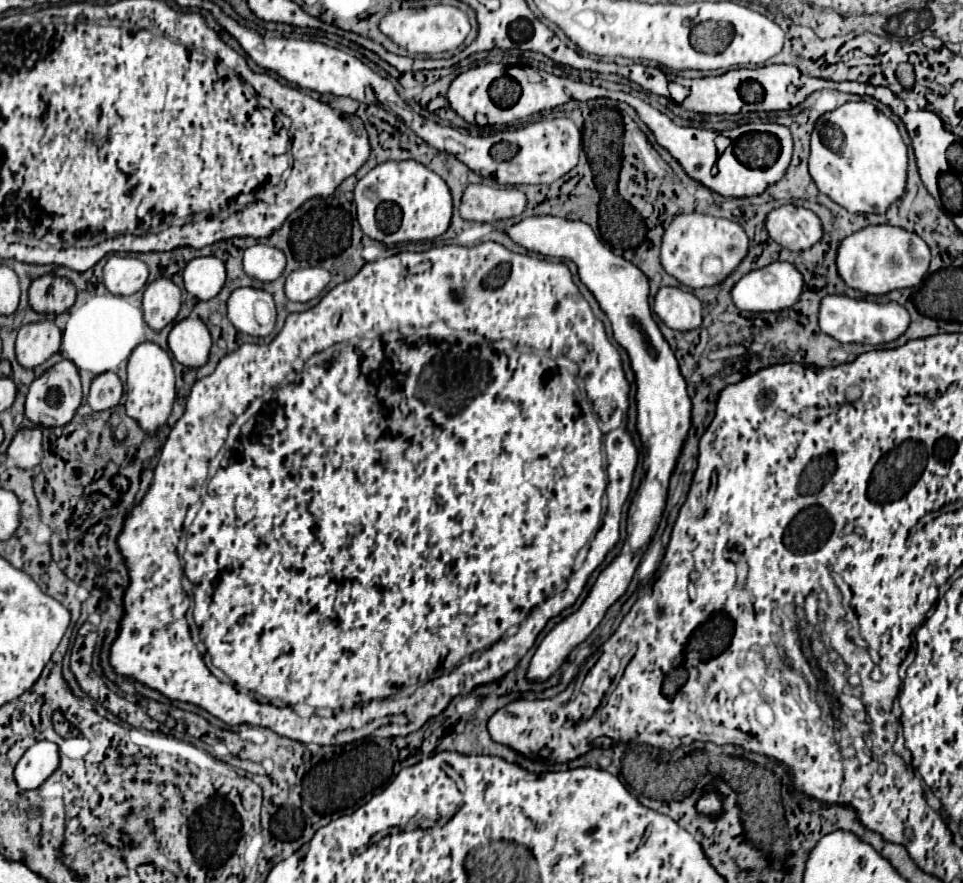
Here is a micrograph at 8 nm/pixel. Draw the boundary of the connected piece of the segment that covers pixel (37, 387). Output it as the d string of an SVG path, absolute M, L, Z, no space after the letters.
M63 359L57 365L53 365L51 369L47 369L47 373L43 377L39 377L37 381L31 383L27 401L25 401L25 417L31 423L35 423L37 427L61 427L73 419L75 411L81 405L81 399L83 399L83 391L81 391L79 371L71 361Z

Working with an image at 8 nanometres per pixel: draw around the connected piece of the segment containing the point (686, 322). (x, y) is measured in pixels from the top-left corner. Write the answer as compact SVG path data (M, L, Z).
M661 287L653 309L667 327L677 331L697 329L703 321L701 301L693 293L679 287Z

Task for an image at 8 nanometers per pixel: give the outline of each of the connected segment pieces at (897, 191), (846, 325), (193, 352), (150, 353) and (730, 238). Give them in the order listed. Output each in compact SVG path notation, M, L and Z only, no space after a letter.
M851 101L819 117L811 135L809 173L817 189L849 213L887 213L907 185L907 145L897 125L867 101Z
M827 295L821 301L819 309L819 327L823 333L829 337L837 339L839 343L861 343L861 345L883 345L891 343L897 337L901 337L911 319L905 307L899 303L875 303L875 301L865 301L865 299L851 299L845 295Z
M187 317L179 321L171 329L167 343L175 361L189 369L197 369L209 359L211 335L199 317Z
M141 343L131 353L127 365L125 413L131 419L135 419L147 435L153 435L159 427L165 425L167 417L171 415L173 401L175 401L175 375L173 375L173 363L169 353L155 343Z
M681 213L663 235L661 265L681 285L699 289L725 281L745 259L745 253L749 253L749 237L739 223L701 213Z

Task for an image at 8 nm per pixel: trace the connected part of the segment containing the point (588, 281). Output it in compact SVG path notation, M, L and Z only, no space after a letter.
M543 215L543 217L527 217L523 221L519 221L517 225L505 229L509 233L509 237L529 249L529 251L537 251L541 255L549 255L549 257L565 257L571 259L577 269L579 269L579 279L581 283L587 285L587 289L595 295L599 307L603 309L603 313L609 317L611 325L613 325L613 333L615 333L615 341L629 353L631 357L631 367L635 371L637 377L637 431L641 435L641 445L643 445L643 467L645 467L645 475L659 479L663 483L663 487L669 485L671 473L675 469L675 463L681 455L683 443L689 437L689 429L691 429L691 399L687 395L687 383L679 373L679 363L675 359L675 353L671 351L669 343L665 341L665 337L661 335L657 323L653 321L651 309L649 309L649 279L645 277L645 273L641 273L641 269L637 269L631 261L625 261L621 255L613 253L613 249L602 241L595 231L583 223L583 221L567 221L561 217L551 217L551 215Z

